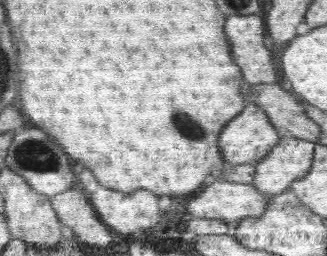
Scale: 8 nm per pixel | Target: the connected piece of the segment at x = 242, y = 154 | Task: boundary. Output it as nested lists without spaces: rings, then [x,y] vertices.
[[[250,103],[246,104],[238,116],[235,116],[229,123],[225,124],[223,130],[220,131],[217,145],[221,150],[223,161],[229,167],[250,163],[256,164],[267,156],[268,152],[279,143],[281,138],[282,136],[272,126],[271,120],[262,108]]]

